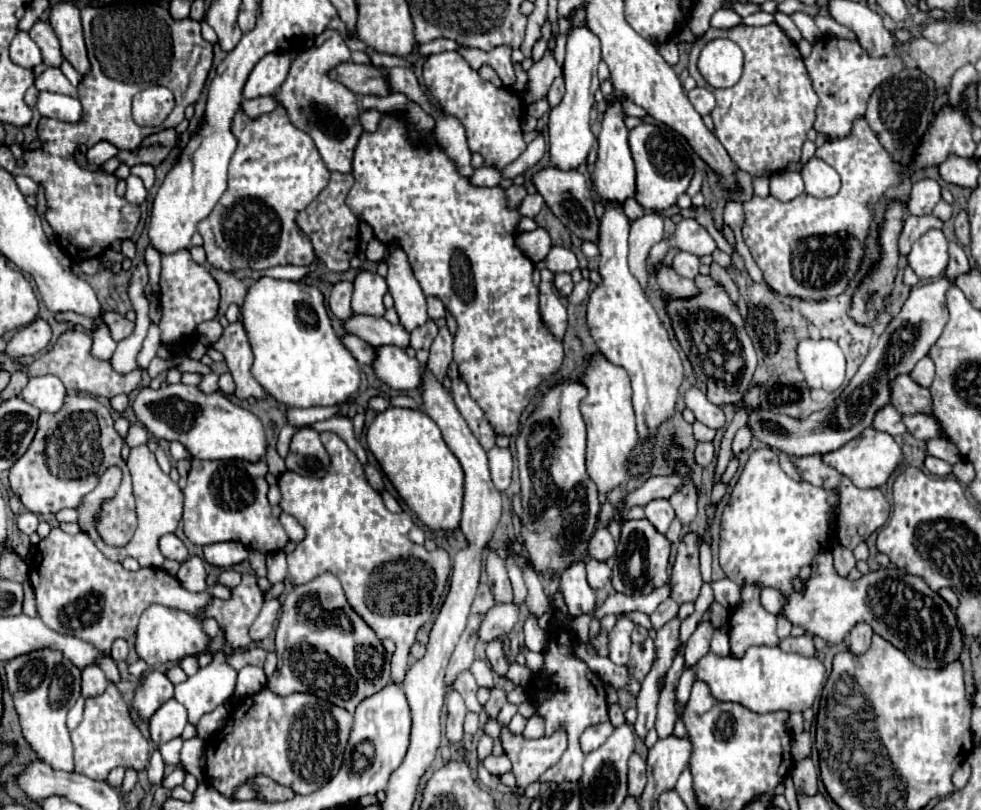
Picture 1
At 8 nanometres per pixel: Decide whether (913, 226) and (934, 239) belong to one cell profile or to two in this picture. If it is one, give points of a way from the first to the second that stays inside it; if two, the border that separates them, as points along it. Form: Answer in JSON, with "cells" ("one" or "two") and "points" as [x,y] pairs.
{"cells":"two","points":[[907,256],[908,253],[910,253],[911,251],[912,245],[922,235],[924,235],[926,231],[929,231],[933,228],[944,230]]}

